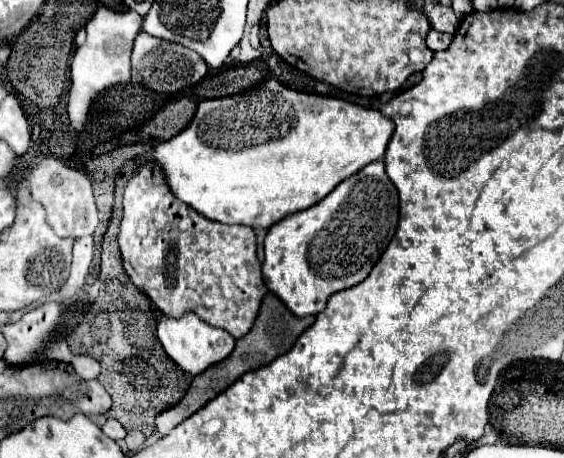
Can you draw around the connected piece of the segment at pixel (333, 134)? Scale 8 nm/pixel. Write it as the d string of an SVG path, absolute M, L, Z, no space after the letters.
M265 80L259 86L265 86L265 88L257 90L257 86L255 86L253 90L247 90L247 92L235 94L235 96L203 100L199 104L191 124L183 132L179 132L171 140L165 140L165 142L157 144L157 148L153 150L151 162L155 162L163 170L165 180L167 180L173 196L177 196L181 202L193 206L193 210L197 210L201 216L205 216L209 220L215 220L215 222L221 222L221 224L245 224L245 226L251 226L251 228L265 228L267 230L275 222L279 222L281 218L285 218L289 214L295 214L295 212L301 212L305 208L311 208L313 204L323 200L329 192L333 192L339 182L349 178L353 172L359 172L369 162L381 160L385 156L389 136L393 134L393 122L389 122L375 108L363 108L363 106L357 106L357 104L351 104L351 102L345 102L345 100L339 100L339 98L327 98L327 96L297 92L297 90L281 86L277 80Z

